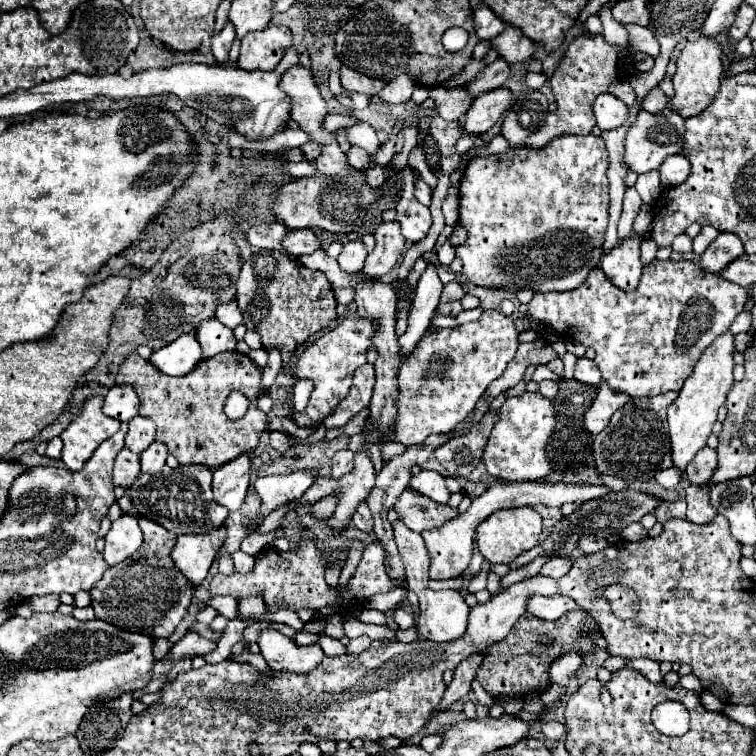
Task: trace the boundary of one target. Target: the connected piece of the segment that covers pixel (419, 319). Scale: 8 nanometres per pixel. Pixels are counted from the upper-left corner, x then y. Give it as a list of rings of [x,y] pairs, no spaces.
[[[429,262],[427,270],[417,282],[415,288],[415,298],[411,304],[411,312],[407,318],[407,330],[403,336],[399,336],[399,358],[401,362],[411,354],[415,344],[421,340],[425,330],[431,326],[431,316],[437,310],[439,304],[439,294],[441,294],[443,282],[437,276],[437,266]]]

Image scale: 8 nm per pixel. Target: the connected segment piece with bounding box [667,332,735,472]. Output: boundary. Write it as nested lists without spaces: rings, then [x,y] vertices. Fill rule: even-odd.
[[[723,334],[693,368],[693,374],[685,380],[677,400],[667,408],[667,420],[669,420],[669,438],[671,438],[671,456],[673,466],[679,468],[679,472],[685,472],[691,458],[705,446],[707,436],[711,434],[711,426],[717,420],[717,408],[725,404],[725,396],[731,390],[733,384],[733,334]]]

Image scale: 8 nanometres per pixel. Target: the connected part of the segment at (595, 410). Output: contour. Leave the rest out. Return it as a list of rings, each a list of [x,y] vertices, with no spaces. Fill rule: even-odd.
[[[603,380],[599,384],[599,394],[593,400],[591,408],[585,412],[585,430],[595,436],[599,434],[607,424],[613,412],[617,412],[623,404],[627,404],[629,396],[627,394],[617,394],[609,388],[609,384]]]

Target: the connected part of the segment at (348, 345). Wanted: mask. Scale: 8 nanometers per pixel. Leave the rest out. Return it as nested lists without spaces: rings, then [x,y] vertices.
[[[347,316],[341,320],[341,324],[323,334],[317,342],[313,342],[297,360],[295,368],[293,368],[293,376],[299,378],[311,378],[315,382],[315,390],[311,392],[309,404],[303,412],[293,412],[293,422],[297,426],[311,426],[311,424],[321,424],[329,414],[333,414],[335,406],[339,404],[341,398],[347,396],[349,388],[351,388],[351,378],[355,368],[363,366],[365,360],[365,352],[371,348],[371,336],[373,336],[375,324],[361,318],[361,316]]]

